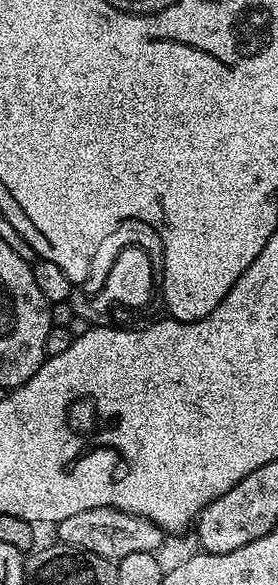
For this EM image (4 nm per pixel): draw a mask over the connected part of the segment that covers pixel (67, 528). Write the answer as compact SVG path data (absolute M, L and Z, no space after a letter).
M112 506L85 508L85 512L77 512L74 516L61 520L57 524L57 530L59 530L58 541L62 545L93 552L97 556L112 560L130 556L133 552L155 554L165 538L165 531L145 516L121 512Z

